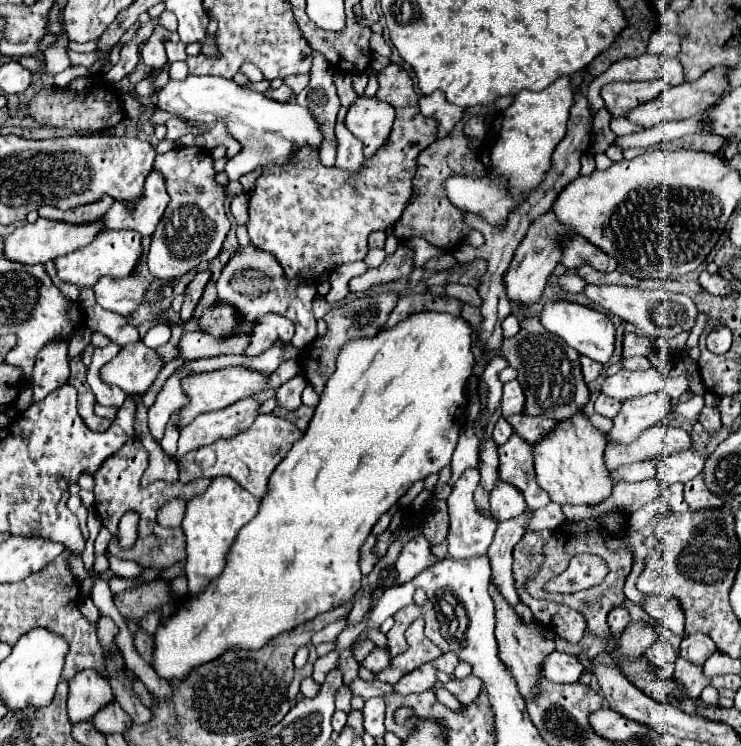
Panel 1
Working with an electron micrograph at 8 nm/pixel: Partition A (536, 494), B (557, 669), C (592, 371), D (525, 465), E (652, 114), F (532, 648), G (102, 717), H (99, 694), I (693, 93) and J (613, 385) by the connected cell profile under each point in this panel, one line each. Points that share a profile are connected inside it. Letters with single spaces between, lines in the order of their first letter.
A D
B
C
E I
F
G
H
J

